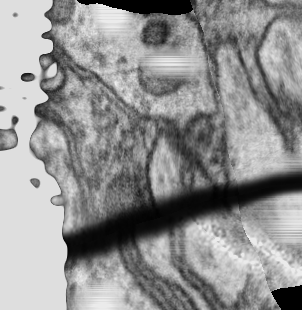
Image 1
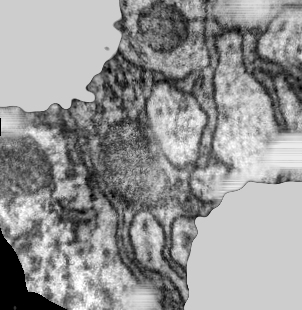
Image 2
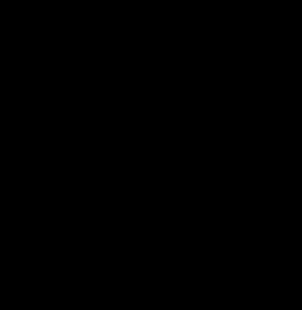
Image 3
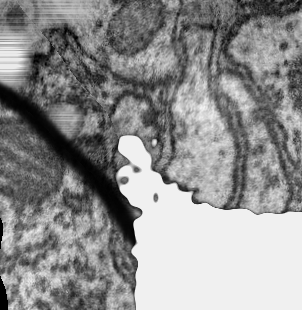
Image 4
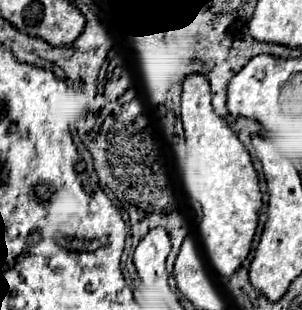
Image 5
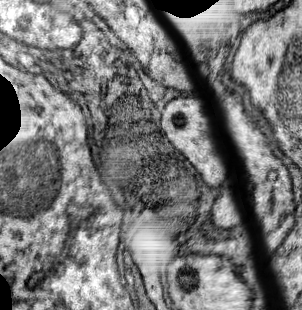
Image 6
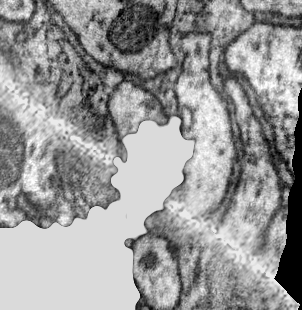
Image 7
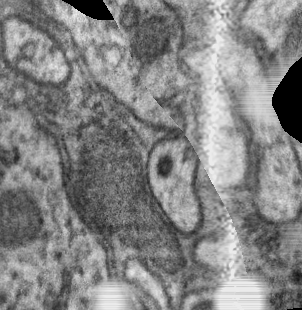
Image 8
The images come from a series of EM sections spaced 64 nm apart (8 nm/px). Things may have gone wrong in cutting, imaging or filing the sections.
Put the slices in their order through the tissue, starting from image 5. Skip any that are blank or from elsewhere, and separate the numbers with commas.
5, 1, 2, 7, 4, 6, 8

